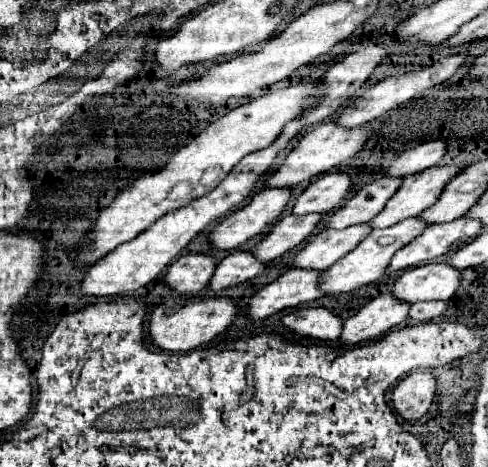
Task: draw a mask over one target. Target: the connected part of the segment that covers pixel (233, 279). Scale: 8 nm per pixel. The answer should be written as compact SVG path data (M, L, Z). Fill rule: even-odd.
M239 250L229 254L227 258L221 260L221 264L217 264L215 274L209 280L209 290L211 292L219 292L231 286L237 286L245 280L255 278L261 270L265 270L265 264L259 264L251 258L251 254Z

